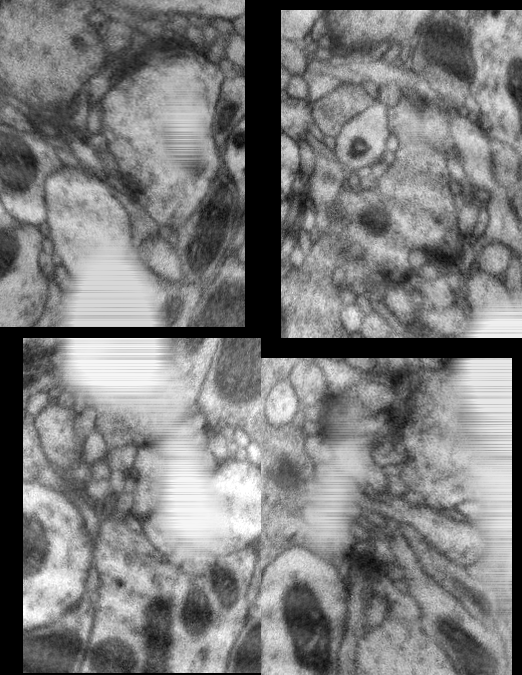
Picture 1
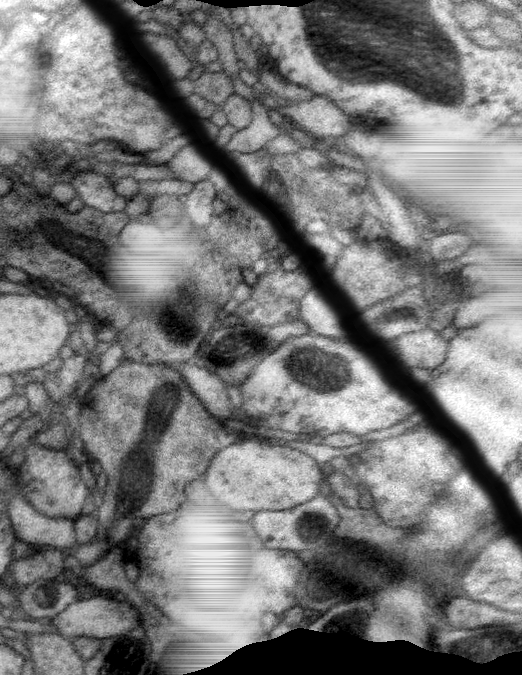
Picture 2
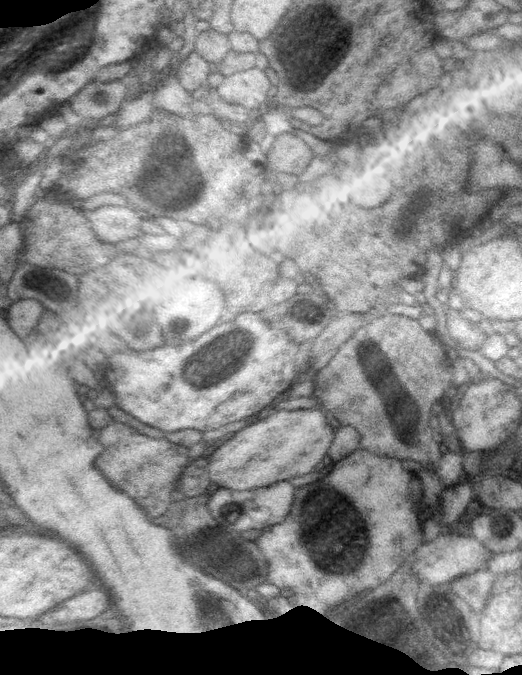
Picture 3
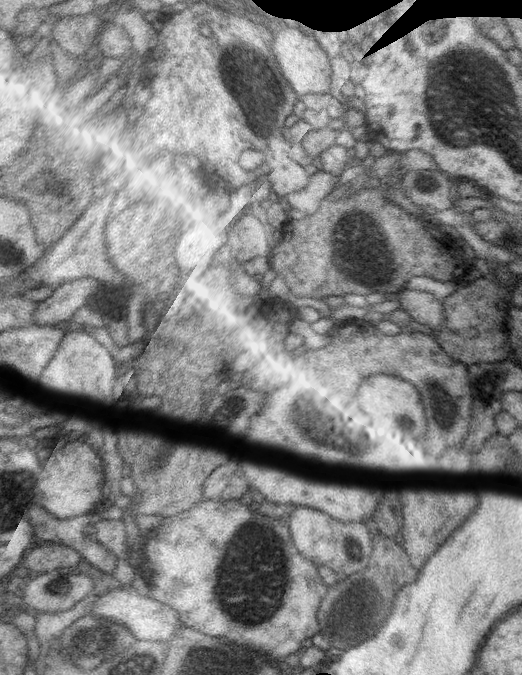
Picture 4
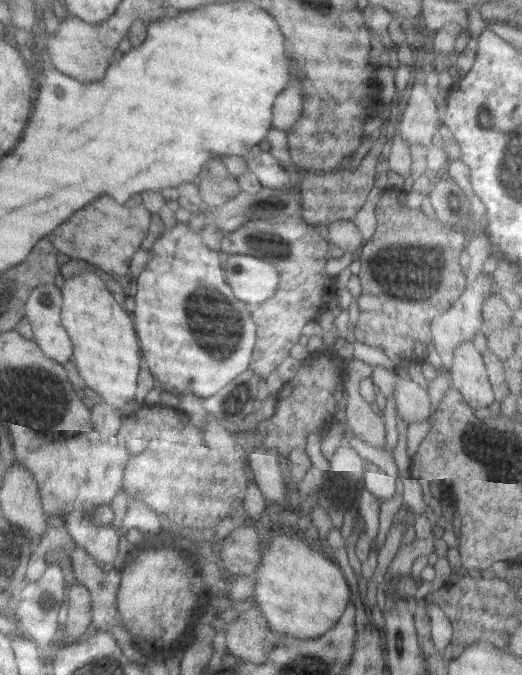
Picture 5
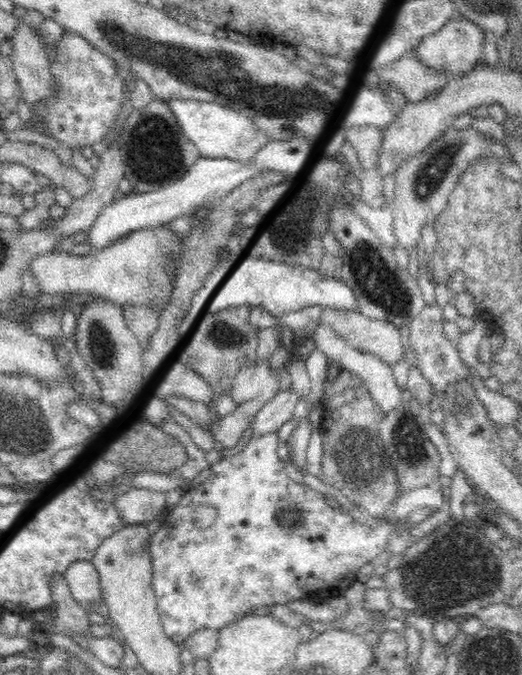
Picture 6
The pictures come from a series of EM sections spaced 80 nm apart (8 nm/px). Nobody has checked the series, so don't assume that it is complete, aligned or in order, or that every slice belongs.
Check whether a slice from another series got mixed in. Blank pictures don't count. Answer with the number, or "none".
6

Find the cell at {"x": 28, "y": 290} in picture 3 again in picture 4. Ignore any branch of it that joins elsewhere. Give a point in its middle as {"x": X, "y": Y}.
{"x": 488, "y": 381}

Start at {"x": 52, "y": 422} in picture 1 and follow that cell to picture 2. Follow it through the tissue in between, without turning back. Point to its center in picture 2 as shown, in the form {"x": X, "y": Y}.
{"x": 48, "y": 479}

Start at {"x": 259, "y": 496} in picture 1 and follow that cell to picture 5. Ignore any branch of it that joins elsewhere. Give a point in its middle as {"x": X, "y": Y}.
{"x": 303, "y": 594}

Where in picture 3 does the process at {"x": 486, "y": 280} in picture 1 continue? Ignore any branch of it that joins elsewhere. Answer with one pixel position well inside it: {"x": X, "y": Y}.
{"x": 251, "y": 88}

